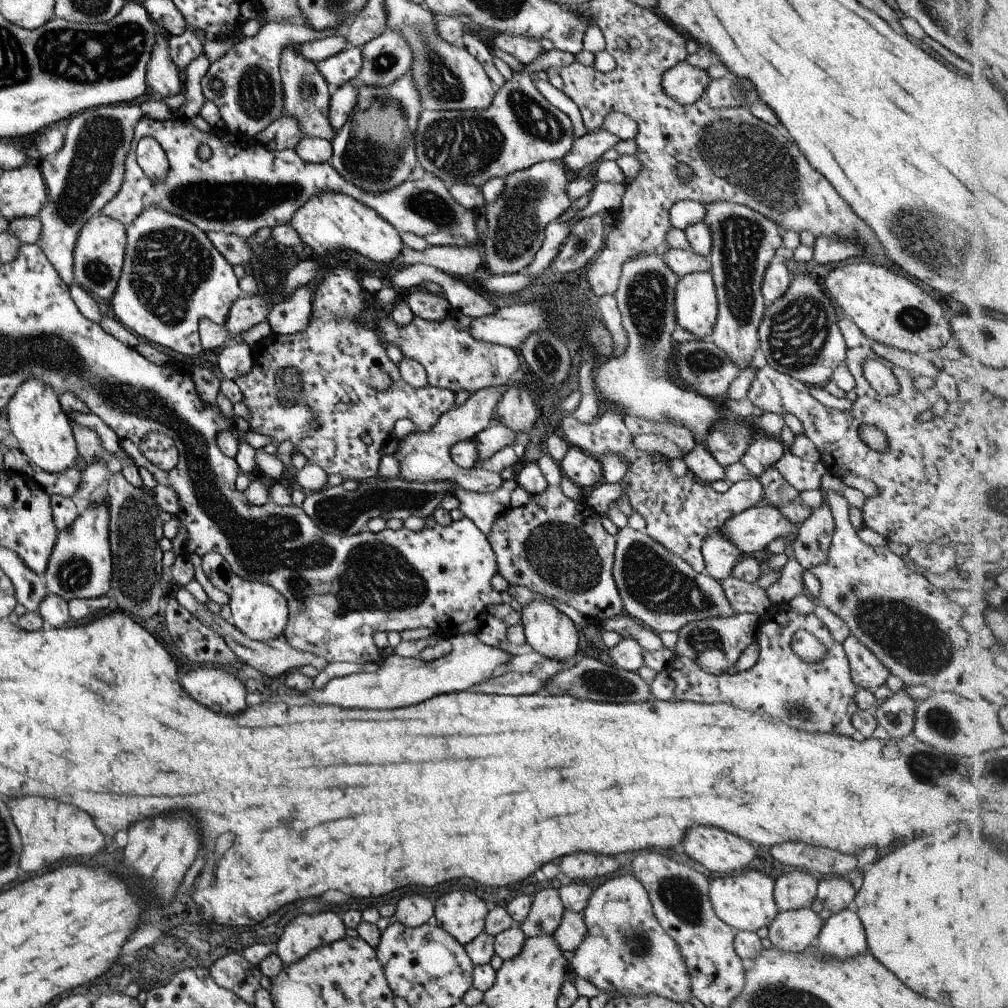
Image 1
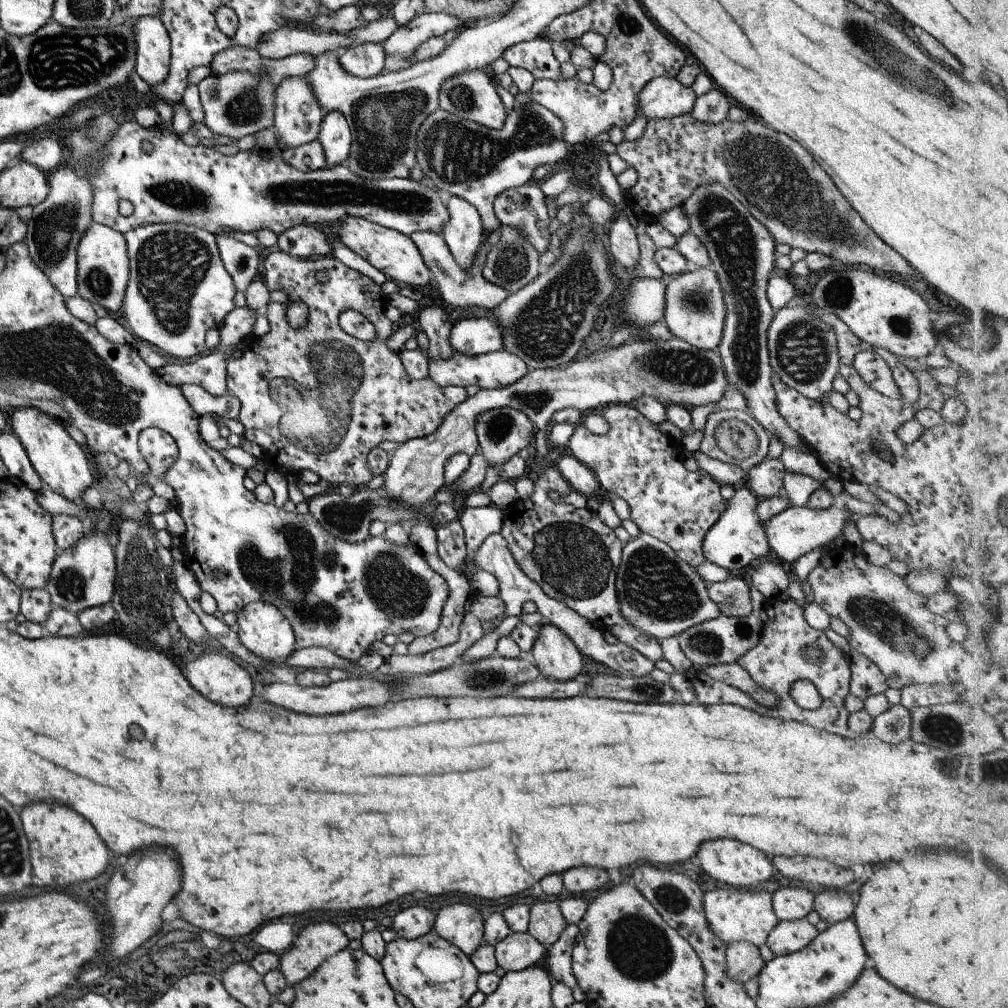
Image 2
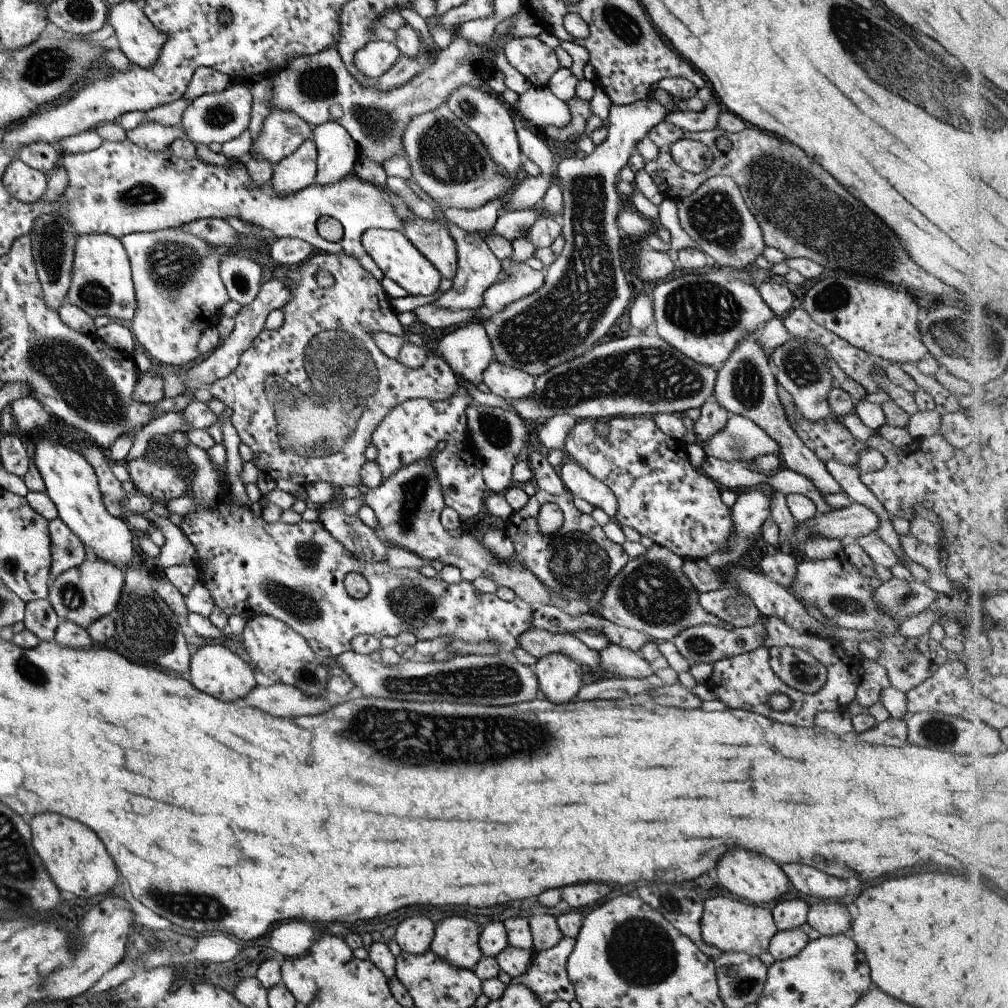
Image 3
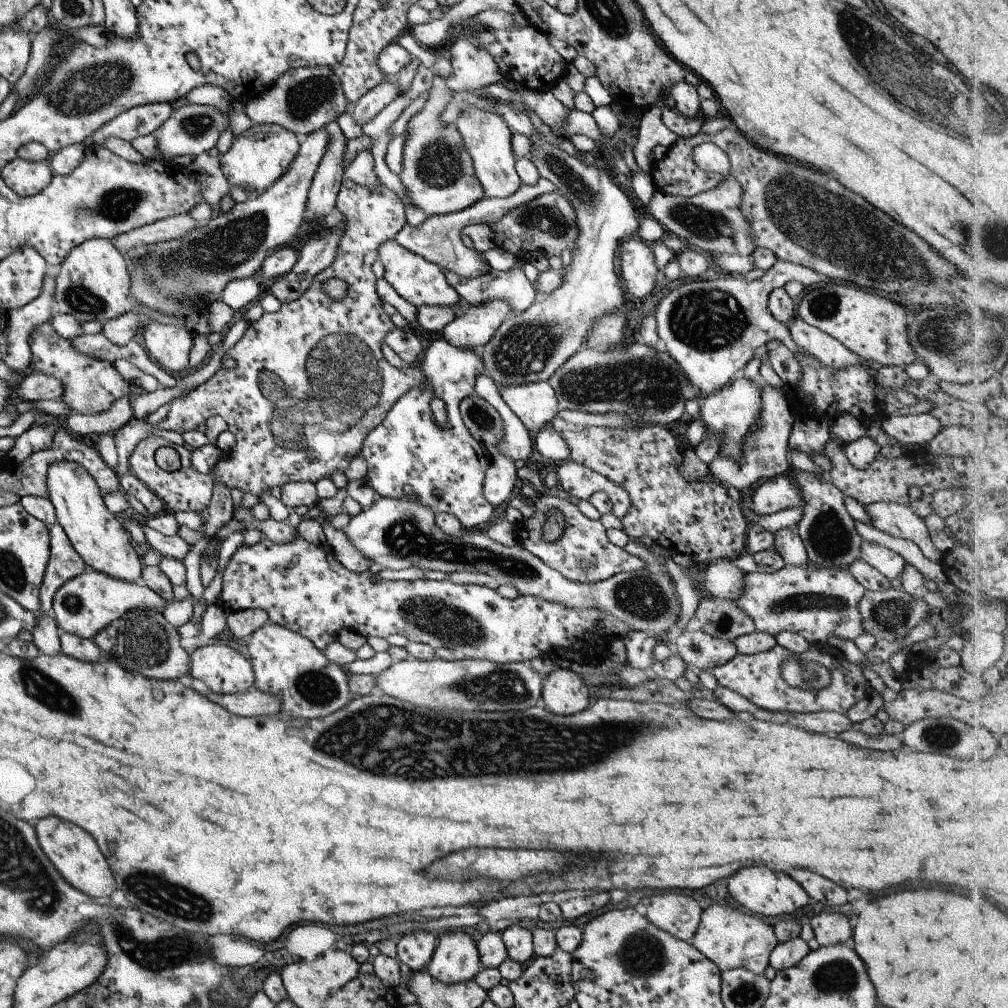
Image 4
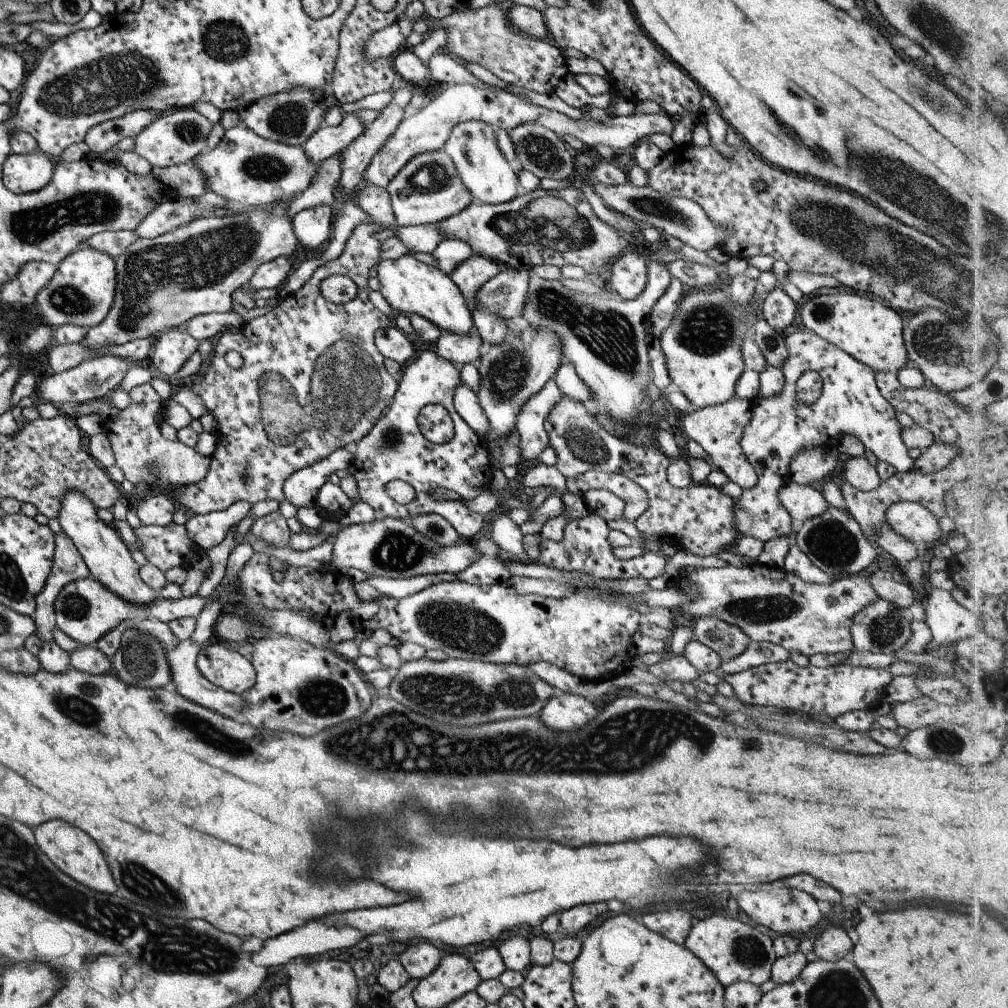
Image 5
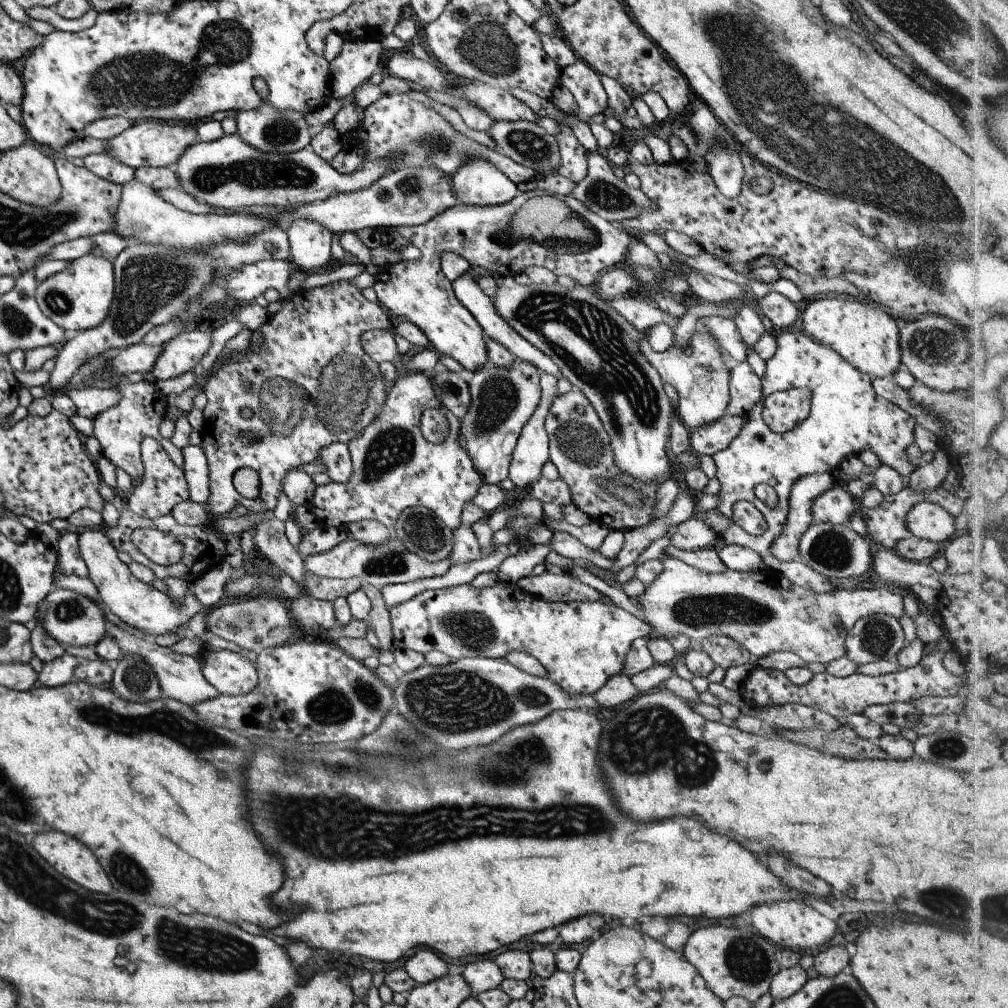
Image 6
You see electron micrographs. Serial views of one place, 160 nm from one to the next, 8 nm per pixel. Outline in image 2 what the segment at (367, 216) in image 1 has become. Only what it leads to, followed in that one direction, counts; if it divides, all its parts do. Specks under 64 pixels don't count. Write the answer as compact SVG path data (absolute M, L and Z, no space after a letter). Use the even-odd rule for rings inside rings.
M345 217L332 228L343 246L367 261L387 279L400 286L422 289L429 282L429 269L422 263L421 255L411 239L396 230L391 230L361 217ZM312 224L295 225L278 234L276 244L280 251L293 258L330 256L332 248L323 229Z

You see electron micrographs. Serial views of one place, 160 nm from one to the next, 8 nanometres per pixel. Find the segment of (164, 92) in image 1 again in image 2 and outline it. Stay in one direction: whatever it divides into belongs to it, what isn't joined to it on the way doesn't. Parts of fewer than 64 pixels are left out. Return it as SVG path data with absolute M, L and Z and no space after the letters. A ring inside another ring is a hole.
M140 17L133 21L132 31L136 44L134 71L149 87L167 78L170 40L157 17Z

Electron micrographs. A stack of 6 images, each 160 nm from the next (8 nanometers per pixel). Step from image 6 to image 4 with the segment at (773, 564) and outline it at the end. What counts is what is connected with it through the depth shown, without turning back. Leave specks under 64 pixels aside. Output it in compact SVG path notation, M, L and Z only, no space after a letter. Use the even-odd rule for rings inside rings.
M796 525L776 530L771 548L775 549L785 565L803 566L806 564L806 550L801 537L797 534Z

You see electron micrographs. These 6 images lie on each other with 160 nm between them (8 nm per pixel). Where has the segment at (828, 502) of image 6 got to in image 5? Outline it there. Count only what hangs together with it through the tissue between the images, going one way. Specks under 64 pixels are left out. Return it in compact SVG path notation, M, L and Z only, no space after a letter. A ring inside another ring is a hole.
M785 481L777 496L795 526L813 516L825 514L827 510L827 500L823 498L818 487L799 486Z

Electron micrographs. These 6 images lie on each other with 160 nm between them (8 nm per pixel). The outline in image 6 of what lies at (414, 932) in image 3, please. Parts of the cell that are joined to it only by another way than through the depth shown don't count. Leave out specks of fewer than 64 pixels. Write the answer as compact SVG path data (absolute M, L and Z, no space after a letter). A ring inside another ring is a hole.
M427 948L410 954L410 957L403 963L403 968L417 985L441 978L447 973L445 962Z

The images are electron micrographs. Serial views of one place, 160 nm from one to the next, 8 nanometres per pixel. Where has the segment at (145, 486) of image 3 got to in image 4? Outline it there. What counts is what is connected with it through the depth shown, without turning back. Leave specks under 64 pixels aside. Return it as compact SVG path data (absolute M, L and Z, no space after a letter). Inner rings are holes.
M345 179L340 182L339 192L335 203L335 211L346 220L345 232L335 247L333 262L318 272L307 287L294 301L280 304L274 313L265 313L254 322L247 325L240 339L223 355L233 358L236 362L234 369L217 369L214 374L202 384L193 387L187 394L169 402L168 410L175 408L175 420L204 420L203 416L221 416L227 429L235 437L235 445L228 451L226 460L215 462L211 472L198 473L190 463L190 452L182 445L170 443L157 435L149 435L137 442L132 453L128 456L128 470L135 475L157 498L165 504L165 511L170 514L175 511L202 510L212 498L212 482L217 477L227 488L239 489L243 494L250 492L258 498L259 493L270 490L273 486L282 487L293 481L309 481L315 484L321 479L330 479L335 472L347 468L353 456L359 454L363 439L385 418L385 413L392 404L412 387L421 387L424 374L418 364L405 367L391 366L384 358L380 349L383 337L395 326L389 316L381 309L382 300L376 293L375 276L371 271L371 263L378 258L378 246L394 238L395 234L405 226L404 206L400 198L381 184L375 188L367 188ZM329 279L339 279L346 284L346 293L340 299L332 299L324 290L323 283ZM259 376L283 376L293 380L293 388L301 390L301 408L309 412L309 406L315 406L323 416L313 418L307 416L307 424L325 424L327 438L319 438L320 432L309 436L305 450L287 450L279 448L269 432L269 418L273 416L273 404L263 398L259 386ZM160 446L173 448L180 461L179 469L166 472L153 461L153 453Z

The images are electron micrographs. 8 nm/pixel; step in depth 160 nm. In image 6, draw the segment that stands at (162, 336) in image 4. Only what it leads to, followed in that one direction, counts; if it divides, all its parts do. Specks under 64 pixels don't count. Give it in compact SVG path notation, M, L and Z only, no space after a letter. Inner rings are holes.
M204 324L193 332L181 331L163 344L149 372L155 380L167 380L192 370L207 352L210 334Z

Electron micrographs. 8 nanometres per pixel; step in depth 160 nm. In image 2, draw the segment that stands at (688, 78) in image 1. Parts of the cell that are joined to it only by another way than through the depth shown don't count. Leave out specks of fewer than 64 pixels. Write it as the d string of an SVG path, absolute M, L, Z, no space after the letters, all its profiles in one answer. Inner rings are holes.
M675 76L653 77L638 92L636 114L641 112L646 119L664 119L689 115L695 99L696 96L691 87L681 85Z

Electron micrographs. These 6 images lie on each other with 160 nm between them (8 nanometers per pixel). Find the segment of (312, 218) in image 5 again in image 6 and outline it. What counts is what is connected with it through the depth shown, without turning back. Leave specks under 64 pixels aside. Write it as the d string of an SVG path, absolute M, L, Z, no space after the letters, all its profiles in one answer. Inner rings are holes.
M296 218L284 229L290 248L288 260L295 269L310 274L333 264L330 257L330 240L333 234L323 225L308 218Z

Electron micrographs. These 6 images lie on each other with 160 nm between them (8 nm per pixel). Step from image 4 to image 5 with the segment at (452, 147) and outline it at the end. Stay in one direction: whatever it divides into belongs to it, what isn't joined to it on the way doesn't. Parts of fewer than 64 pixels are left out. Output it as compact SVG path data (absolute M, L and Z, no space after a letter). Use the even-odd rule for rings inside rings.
M443 148L435 152L425 152L413 156L384 187L391 212L395 216L398 226L427 226L435 224L458 214L463 208L472 203L472 198L465 190L463 184L455 172L455 166L451 158L447 156Z

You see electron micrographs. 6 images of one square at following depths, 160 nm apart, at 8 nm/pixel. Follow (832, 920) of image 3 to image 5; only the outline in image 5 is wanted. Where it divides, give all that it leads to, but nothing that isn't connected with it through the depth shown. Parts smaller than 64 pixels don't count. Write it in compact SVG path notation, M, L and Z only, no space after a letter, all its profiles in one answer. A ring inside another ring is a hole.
M827 926L813 941L812 951L817 960L835 962L839 958L849 957L851 940L839 926Z

